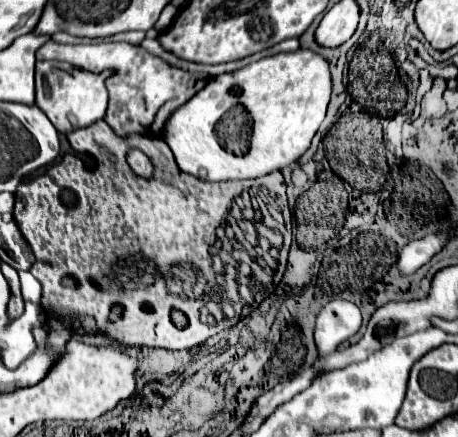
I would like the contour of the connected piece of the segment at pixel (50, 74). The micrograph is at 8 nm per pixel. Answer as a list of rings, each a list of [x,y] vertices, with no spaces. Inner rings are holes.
[[[37,62],[37,106],[49,116],[59,132],[89,126],[105,118],[109,94],[101,74],[77,70],[67,62]]]

